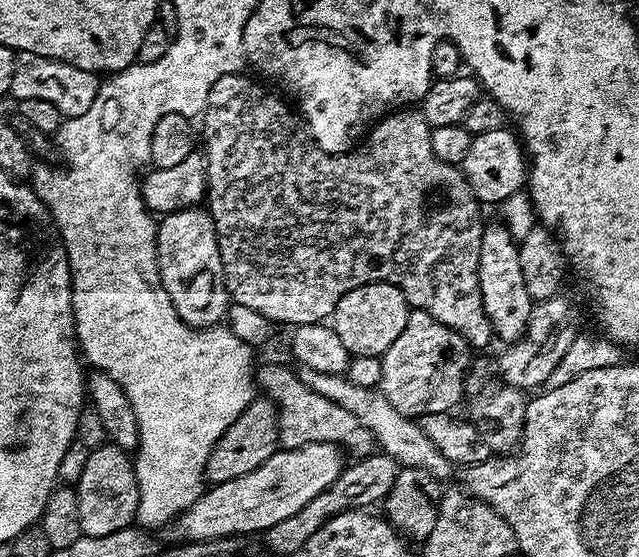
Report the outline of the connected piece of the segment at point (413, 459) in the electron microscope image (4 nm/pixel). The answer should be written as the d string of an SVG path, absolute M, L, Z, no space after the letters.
M314 372L306 378L305 385L312 392L320 393L325 399L345 407L349 415L356 417L369 430L382 452L388 453L400 467L423 469L436 479L444 479L443 477L449 476L451 469L453 470L452 462L448 461L445 454L425 435L423 428L412 418L401 415L401 411L397 411L393 403L385 399L382 389L357 387L356 384L347 381L346 376Z

